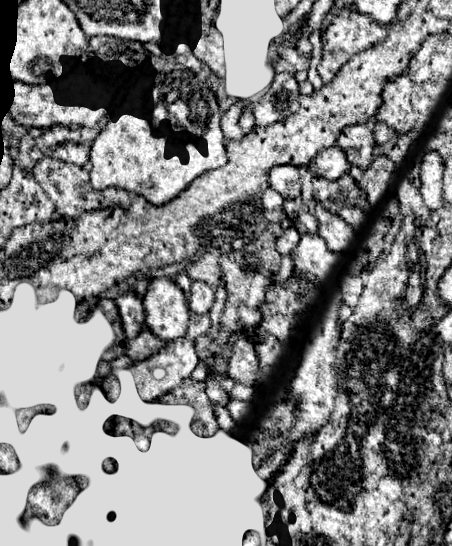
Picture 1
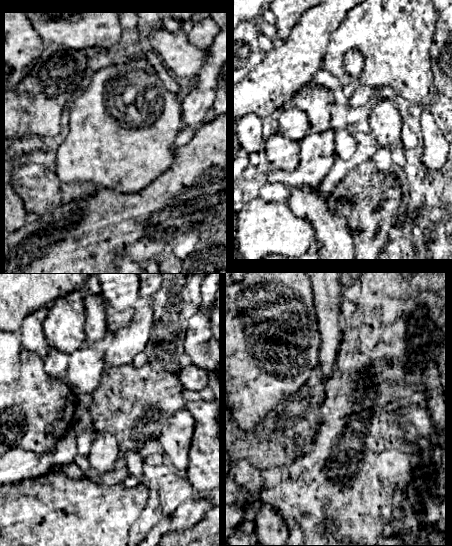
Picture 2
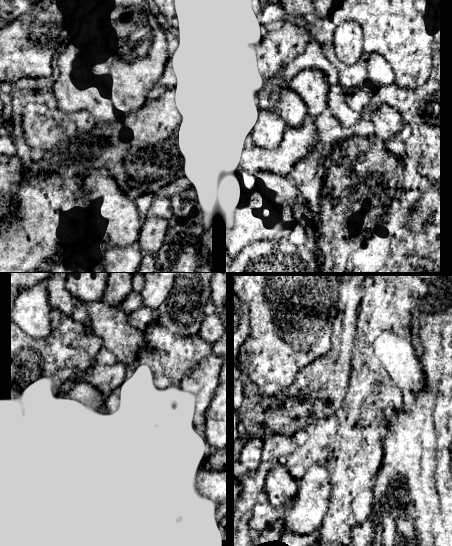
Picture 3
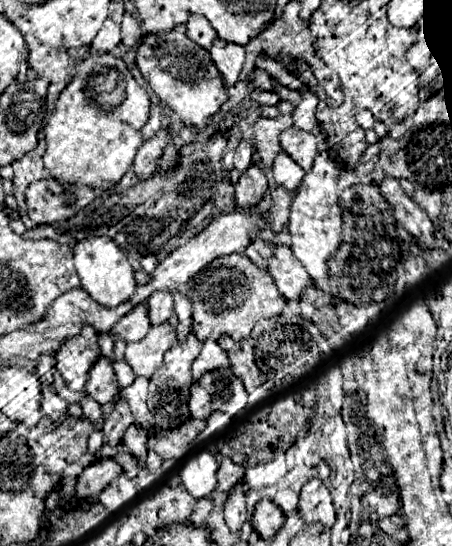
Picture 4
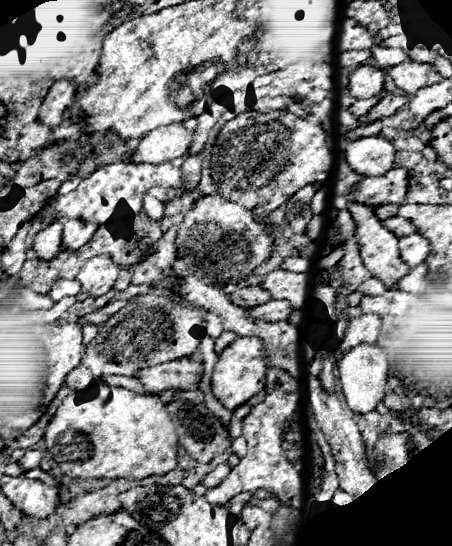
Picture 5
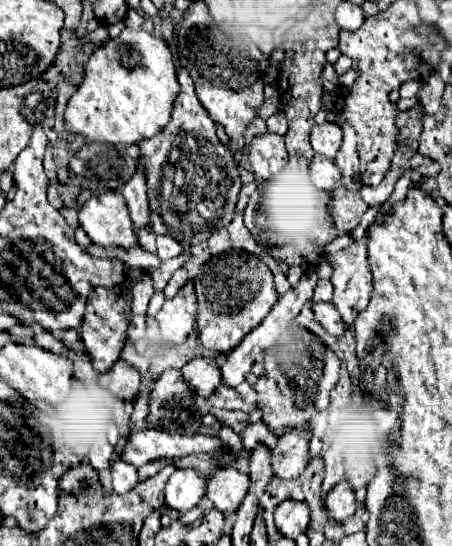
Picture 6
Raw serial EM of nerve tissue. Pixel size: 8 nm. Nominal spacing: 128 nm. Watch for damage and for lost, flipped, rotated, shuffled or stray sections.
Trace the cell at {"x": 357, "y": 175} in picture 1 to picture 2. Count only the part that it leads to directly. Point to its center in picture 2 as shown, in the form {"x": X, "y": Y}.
{"x": 318, "y": 148}

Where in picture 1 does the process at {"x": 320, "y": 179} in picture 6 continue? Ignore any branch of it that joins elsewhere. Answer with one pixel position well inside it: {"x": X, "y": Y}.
{"x": 331, "y": 163}

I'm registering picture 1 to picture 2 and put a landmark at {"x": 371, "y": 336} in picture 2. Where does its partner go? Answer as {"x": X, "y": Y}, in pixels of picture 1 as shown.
{"x": 372, "y": 351}

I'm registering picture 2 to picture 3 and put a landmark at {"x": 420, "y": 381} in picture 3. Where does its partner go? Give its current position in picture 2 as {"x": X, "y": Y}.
{"x": 408, "y": 409}

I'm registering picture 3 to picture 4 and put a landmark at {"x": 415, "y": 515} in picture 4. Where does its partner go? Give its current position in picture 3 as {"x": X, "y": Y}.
{"x": 431, "y": 493}

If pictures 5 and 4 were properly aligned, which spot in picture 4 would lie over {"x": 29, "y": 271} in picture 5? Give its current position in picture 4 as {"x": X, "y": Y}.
{"x": 284, "y": 123}

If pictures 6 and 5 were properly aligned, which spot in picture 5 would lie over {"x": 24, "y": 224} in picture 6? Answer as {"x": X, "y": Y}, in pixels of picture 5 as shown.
{"x": 275, "y": 457}

